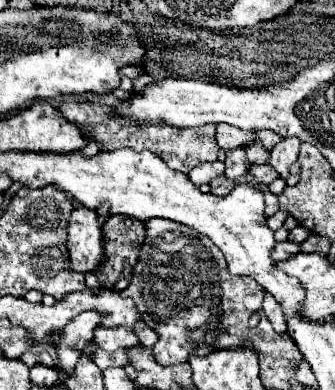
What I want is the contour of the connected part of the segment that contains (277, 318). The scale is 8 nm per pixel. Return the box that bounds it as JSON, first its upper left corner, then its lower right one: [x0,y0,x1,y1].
[263,292,287,335]

